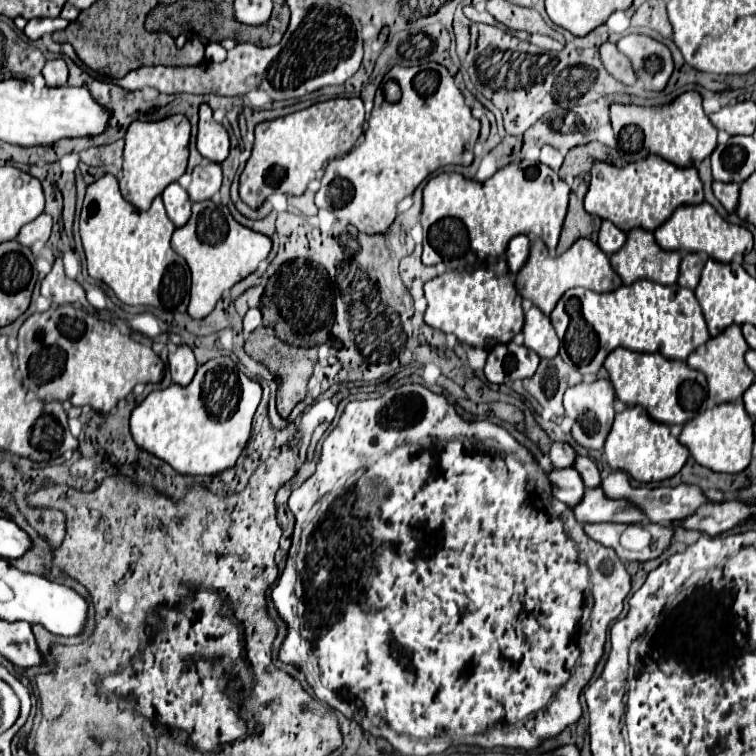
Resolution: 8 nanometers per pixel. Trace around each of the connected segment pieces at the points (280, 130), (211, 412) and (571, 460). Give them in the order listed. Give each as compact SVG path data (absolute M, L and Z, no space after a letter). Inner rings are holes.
M330 99L316 103L292 115L264 121L256 125L256 141L252 155L240 175L240 197L252 209L258 209L266 197L276 191L302 195L316 173L338 153L350 151L364 125L362 99Z
M216 357L216 359L210 359L208 363L204 363L204 365L198 367L198 371L196 371L196 375L194 375L194 379L192 379L190 385L182 387L182 385L176 385L176 383L174 383L174 385L170 385L168 389L152 391L152 393L132 411L132 417L130 417L130 431L132 431L132 437L134 437L134 441L136 441L136 445L138 445L140 449L144 449L144 451L148 451L148 453L160 457L162 461L166 461L168 465L172 465L178 473L182 473L182 475L216 475L216 473L220 473L220 471L224 471L224 469L234 467L238 455L242 453L246 441L250 439L252 417L254 417L254 413L256 413L260 401L262 401L262 387L260 387L260 383L254 381L252 377L248 377L244 371L240 371L240 367L238 367L238 363L236 363L234 359L230 359L230 357Z
M552 443L552 449L548 455L550 455L554 467L558 467L558 469L572 469L576 463L576 457L578 457L578 453L572 449L570 443Z

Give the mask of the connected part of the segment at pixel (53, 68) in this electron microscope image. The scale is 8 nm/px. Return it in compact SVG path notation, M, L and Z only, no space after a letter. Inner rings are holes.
M54 59L44 65L42 75L44 75L48 87L62 87L68 81L68 67L66 67L64 59Z

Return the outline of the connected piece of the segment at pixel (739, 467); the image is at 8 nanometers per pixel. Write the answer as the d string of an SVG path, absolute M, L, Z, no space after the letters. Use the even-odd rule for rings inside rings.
M742 401L734 403L722 403L712 409L706 409L704 413L696 415L692 421L688 421L678 437L678 441L688 447L690 455L704 467L720 473L740 473L750 465L752 457L752 417L746 413Z

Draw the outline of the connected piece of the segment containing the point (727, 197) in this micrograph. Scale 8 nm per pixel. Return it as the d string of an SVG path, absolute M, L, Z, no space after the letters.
M714 181L712 189L714 189L716 199L724 205L724 209L734 211L734 207L738 203L738 185L736 183L718 183L718 181Z

